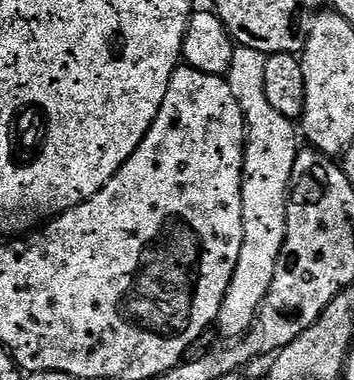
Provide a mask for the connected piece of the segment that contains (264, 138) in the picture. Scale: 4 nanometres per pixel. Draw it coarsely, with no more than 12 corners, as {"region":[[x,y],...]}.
{"region":[[237,45],[242,253],[215,326],[252,328],[280,266],[302,139],[266,98],[267,55]]}

